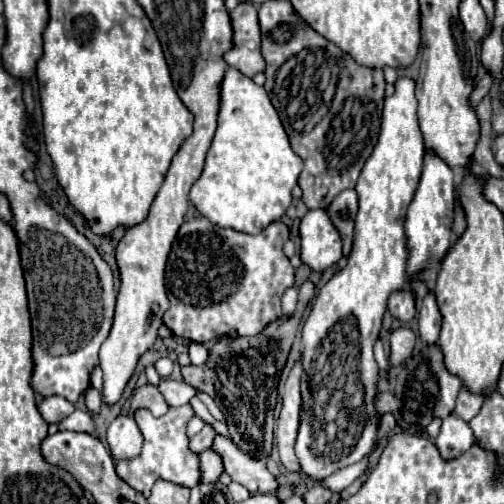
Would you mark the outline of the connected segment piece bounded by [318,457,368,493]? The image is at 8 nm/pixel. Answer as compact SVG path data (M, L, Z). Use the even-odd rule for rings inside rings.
M364 457L364 459L362 459L360 463L356 463L356 465L350 465L350 467L344 467L344 469L334 471L332 475L320 479L318 483L320 483L322 487L326 487L326 489L338 493L338 491L344 491L344 489L346 489L356 477L360 477L366 469L368 469L368 457Z

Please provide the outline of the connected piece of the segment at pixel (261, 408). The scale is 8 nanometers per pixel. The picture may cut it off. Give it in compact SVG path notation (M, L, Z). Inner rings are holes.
M306 281L300 287L300 297L294 315L278 317L252 337L222 337L210 349L210 357L204 365L186 365L182 367L182 377L196 389L206 391L220 411L224 413L226 427L232 441L254 459L266 459L272 453L274 441L274 407L278 397L278 379L286 365L294 335L298 331L300 319L308 301L314 297L312 281Z

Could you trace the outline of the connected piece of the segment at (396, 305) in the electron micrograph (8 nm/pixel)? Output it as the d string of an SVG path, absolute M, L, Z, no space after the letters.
M396 291L396 293L392 293L390 299L388 299L388 311L390 311L396 319L408 323L408 321L412 321L414 315L416 315L416 303L414 303L414 301L416 301L416 299L414 299L412 291Z

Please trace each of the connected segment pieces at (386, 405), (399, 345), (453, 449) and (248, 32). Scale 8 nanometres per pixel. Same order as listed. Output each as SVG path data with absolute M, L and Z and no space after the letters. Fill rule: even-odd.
M380 393L378 399L376 399L376 407L378 407L378 413L394 413L398 409L398 399L392 395L392 393Z
M400 327L390 335L390 365L398 367L402 365L414 349L416 335L408 327Z
M450 413L442 421L440 435L436 437L434 443L440 449L444 459L454 459L454 457L458 457L460 453L464 453L472 447L474 435L472 435L472 429L470 429L468 421L456 417L456 413Z
M250 1L238 3L238 7L230 11L230 21L232 21L234 35L232 35L232 49L224 53L224 61L230 67L236 67L246 77L254 77L258 71L264 71L264 59L260 55L260 27L258 27L256 13L258 13L258 9Z

